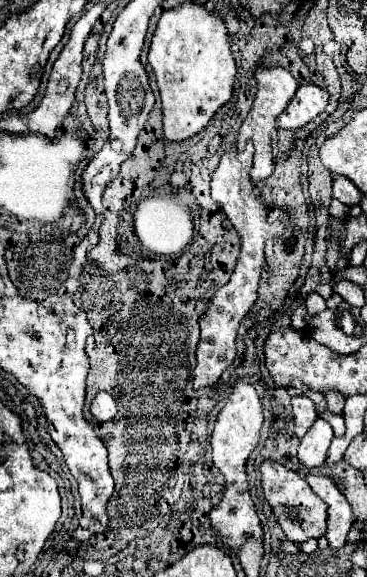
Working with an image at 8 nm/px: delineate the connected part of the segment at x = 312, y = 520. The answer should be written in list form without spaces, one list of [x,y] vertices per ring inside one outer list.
[[[266,459],[260,465],[260,475],[264,497],[272,507],[278,525],[292,543],[304,543],[308,539],[320,539],[322,535],[326,535],[326,503],[322,503],[322,499],[318,499],[318,495],[310,491],[310,485],[298,473],[286,469],[276,461]]]

